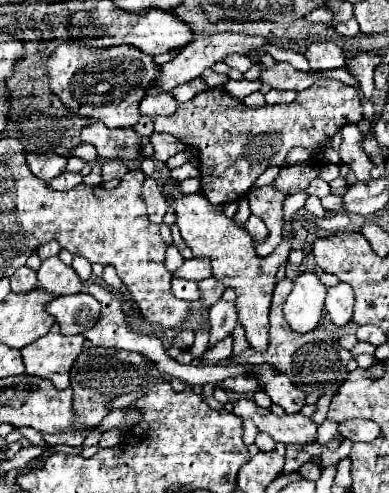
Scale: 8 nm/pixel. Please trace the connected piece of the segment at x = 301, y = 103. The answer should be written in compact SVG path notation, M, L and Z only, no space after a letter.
M320 78L310 88L302 90L294 102L262 108L248 108L242 100L226 94L226 90L210 88L178 104L172 116L156 118L154 130L172 134L180 142L200 150L202 192L214 204L226 204L242 198L266 168L282 168L290 148L302 146L320 150L346 122L360 120L362 104L358 92L338 80Z

